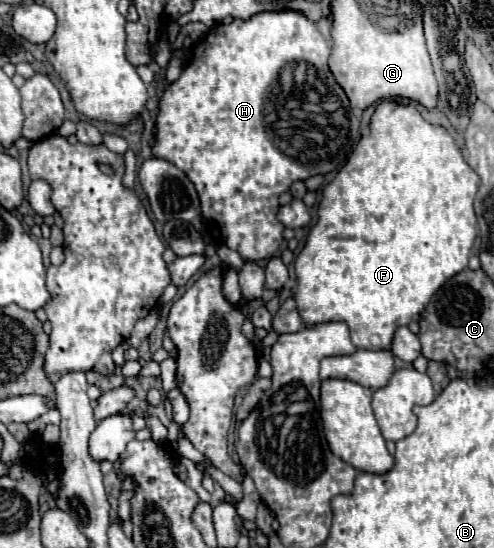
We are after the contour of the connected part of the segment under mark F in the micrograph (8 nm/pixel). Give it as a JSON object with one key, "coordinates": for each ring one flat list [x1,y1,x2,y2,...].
{"coordinates":[[384,100,378,102,372,120,370,120,370,134,362,136,360,142,356,144,354,152,350,154,348,162,344,168,336,174,336,178,324,188,322,192,322,202,318,206,318,220,310,229,310,234,306,238,304,248,296,256,294,270,298,276,298,292,294,294,298,312,306,324,320,324,320,322,330,322,330,320,342,320,348,324,352,342,356,348,366,348,366,350,382,350,390,348,394,330,398,326,408,324,410,320,418,320,420,312,432,298,432,294,454,274,462,272,468,266,470,258,470,248,472,248,476,238,476,214,474,214,474,196,478,192,478,174,468,166,464,160,456,140,450,136,450,132,442,126,430,124,422,118,418,108,414,104,400,104,394,100]]}

